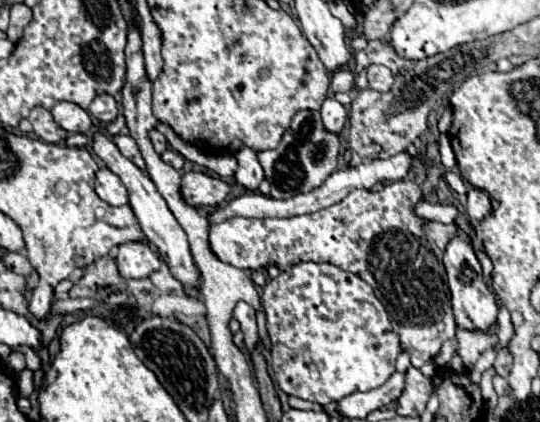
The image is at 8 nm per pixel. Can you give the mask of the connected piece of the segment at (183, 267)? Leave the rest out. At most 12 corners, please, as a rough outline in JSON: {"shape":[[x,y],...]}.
{"shape":[[103,133],[93,151],[121,177],[129,205],[171,275],[201,285],[183,227],[155,183]]}

